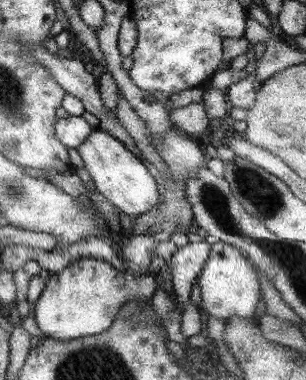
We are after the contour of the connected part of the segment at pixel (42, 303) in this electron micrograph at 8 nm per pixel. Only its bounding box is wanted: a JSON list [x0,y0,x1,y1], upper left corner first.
[33,258,155,341]

